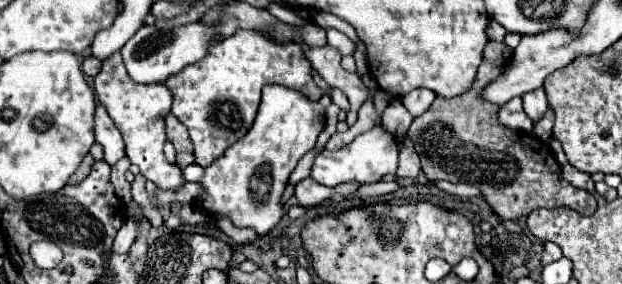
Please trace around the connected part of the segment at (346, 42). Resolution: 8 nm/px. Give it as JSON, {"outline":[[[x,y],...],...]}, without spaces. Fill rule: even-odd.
{"outline":[[[330,28],[330,30],[326,30],[326,32],[328,32],[328,44],[334,46],[336,50],[340,50],[342,56],[354,54],[354,42],[352,42],[348,36],[344,36],[342,32],[338,32],[338,30],[334,30],[334,28]]]}

